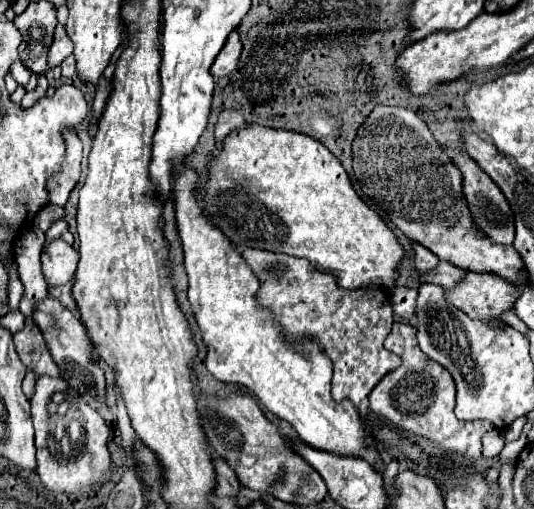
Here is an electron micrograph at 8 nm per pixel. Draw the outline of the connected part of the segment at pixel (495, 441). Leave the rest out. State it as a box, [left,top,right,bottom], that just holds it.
[482,429,504,459]

